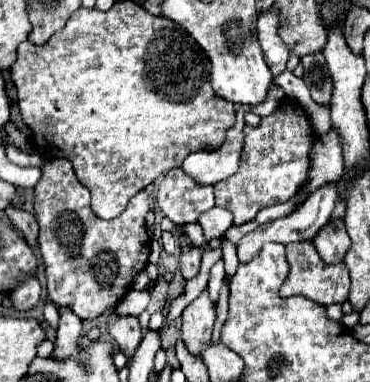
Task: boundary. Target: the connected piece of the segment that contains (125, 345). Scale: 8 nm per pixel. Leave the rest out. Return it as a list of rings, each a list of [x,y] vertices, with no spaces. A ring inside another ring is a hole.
[[[115,311],[107,313],[107,331],[117,341],[119,349],[123,349],[127,353],[127,357],[131,357],[135,353],[141,337],[143,337],[137,317],[123,317],[123,315],[117,315]]]

